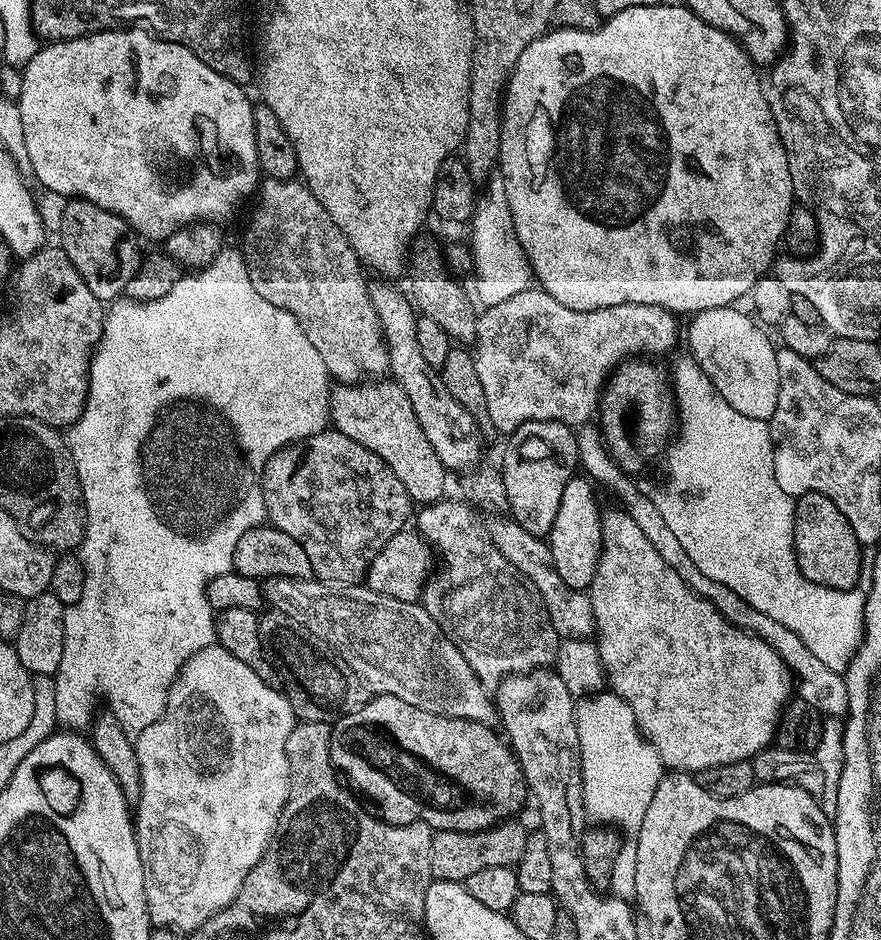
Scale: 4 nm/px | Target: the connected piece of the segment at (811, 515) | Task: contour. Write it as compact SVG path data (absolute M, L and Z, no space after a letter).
M817 492L795 497L794 550L802 574L810 582L823 588L837 588L851 592L860 581L860 552L862 546L850 530L850 522L839 504L830 502Z

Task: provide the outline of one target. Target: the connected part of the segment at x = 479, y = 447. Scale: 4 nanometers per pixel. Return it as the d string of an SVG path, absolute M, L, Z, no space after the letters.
M373 287L371 293L374 310L382 326L384 345L388 347L388 372L395 384L406 390L406 398L410 398L410 406L414 406L414 414L418 414L418 426L422 426L422 434L426 434L430 446L434 446L434 454L438 454L449 473L467 473L475 469L481 463L485 437L476 425L476 420L470 418L470 414L466 414L466 410L462 410L462 405L454 399L454 394L446 390L437 369L430 367L426 358L422 358L416 329L418 313L411 299L396 288Z

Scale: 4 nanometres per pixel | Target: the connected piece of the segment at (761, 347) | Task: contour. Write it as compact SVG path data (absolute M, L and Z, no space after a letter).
M728 305L695 313L686 328L689 355L734 410L769 421L778 404L777 347L747 311L738 309Z

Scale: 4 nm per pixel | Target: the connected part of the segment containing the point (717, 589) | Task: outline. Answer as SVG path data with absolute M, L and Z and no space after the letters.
M684 576L683 581L696 596L703 596L708 600L719 612L727 618L730 624L737 628L743 629L745 632L758 636L766 641L779 654L784 662L787 663L793 677L796 679L796 692L799 699L823 715L823 717L845 717L849 708L849 688L846 686L844 676L834 670L830 670L828 666L823 665L821 661L805 645L802 638L798 634L794 634L780 622L775 622L774 618L769 615L762 614L761 611L754 610L748 603L738 598L734 590L727 589L722 582L716 582L712 578L705 576Z

